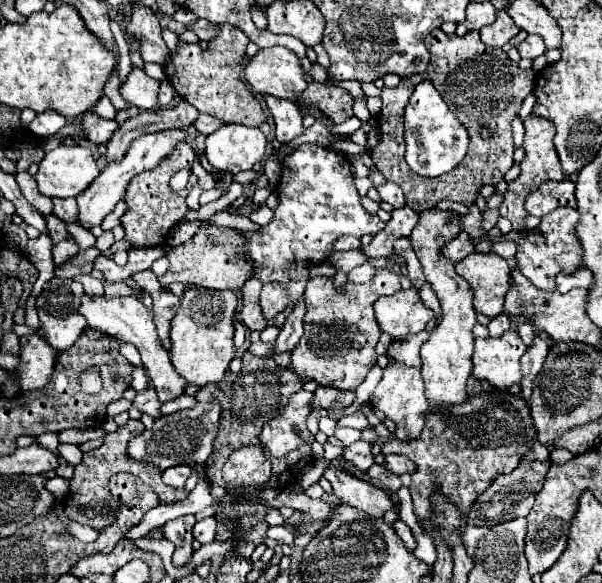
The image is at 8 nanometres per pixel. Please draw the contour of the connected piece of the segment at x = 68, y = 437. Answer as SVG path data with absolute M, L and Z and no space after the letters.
M101 427L97 429L71 429L71 431L63 431L59 433L59 443L75 443L75 445L81 445L85 441L91 441L91 439L97 439L97 437L103 437L105 431Z

